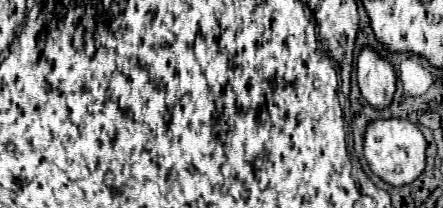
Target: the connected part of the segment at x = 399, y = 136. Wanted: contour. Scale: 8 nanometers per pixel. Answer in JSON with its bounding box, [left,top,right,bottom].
[364,120,426,186]

